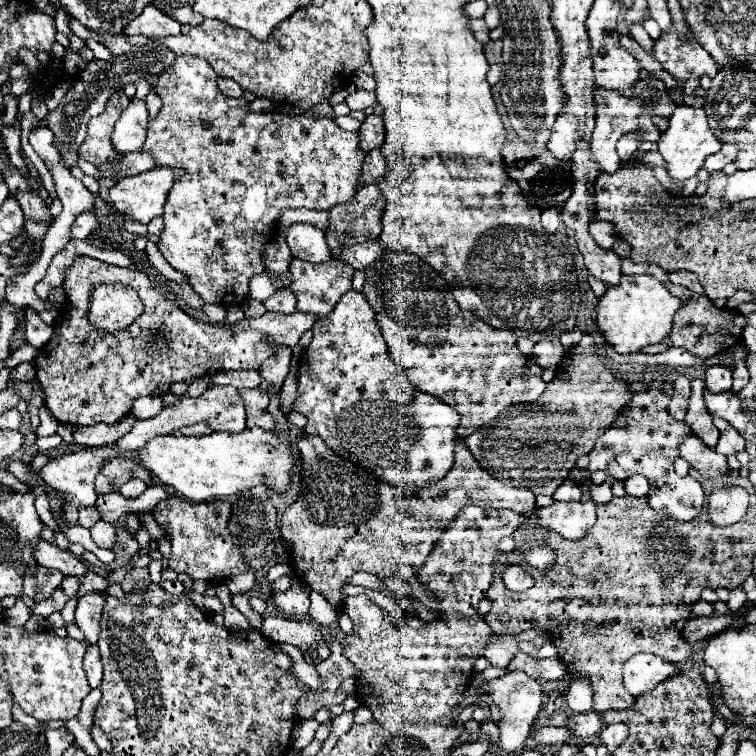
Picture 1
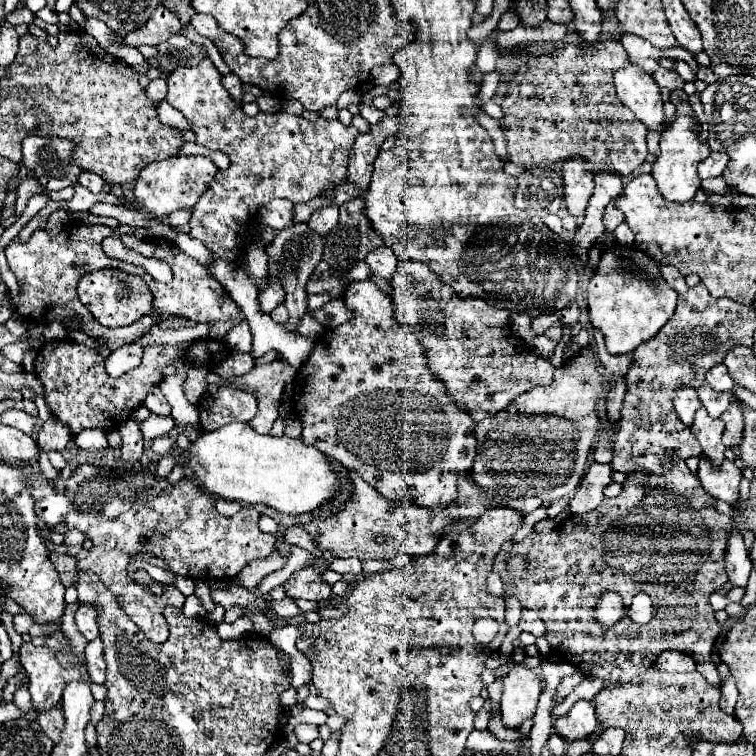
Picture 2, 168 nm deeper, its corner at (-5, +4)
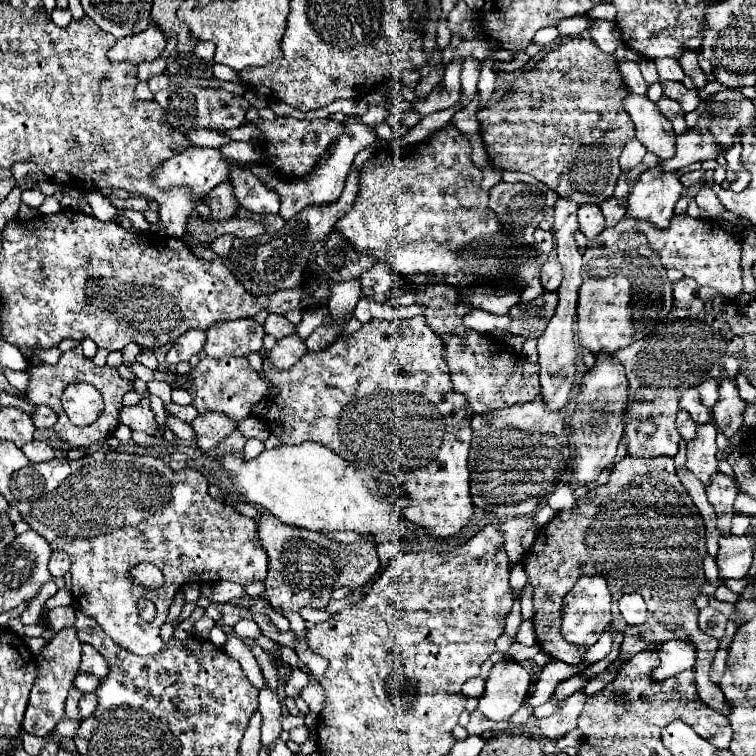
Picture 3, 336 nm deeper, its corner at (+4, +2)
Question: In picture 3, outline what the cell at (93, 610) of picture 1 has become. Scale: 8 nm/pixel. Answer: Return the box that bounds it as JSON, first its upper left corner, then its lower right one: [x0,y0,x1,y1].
[22,628,82,736]

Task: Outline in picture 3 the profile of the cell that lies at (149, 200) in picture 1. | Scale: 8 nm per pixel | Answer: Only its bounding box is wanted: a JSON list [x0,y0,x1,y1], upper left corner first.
[152,146,228,196]

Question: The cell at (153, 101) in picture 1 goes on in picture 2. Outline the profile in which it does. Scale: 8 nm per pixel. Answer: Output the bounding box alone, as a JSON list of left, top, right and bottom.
[157,102,191,130]

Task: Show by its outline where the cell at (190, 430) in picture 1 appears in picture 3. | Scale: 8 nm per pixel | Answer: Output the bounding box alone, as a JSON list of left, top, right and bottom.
[166,330,206,366]

